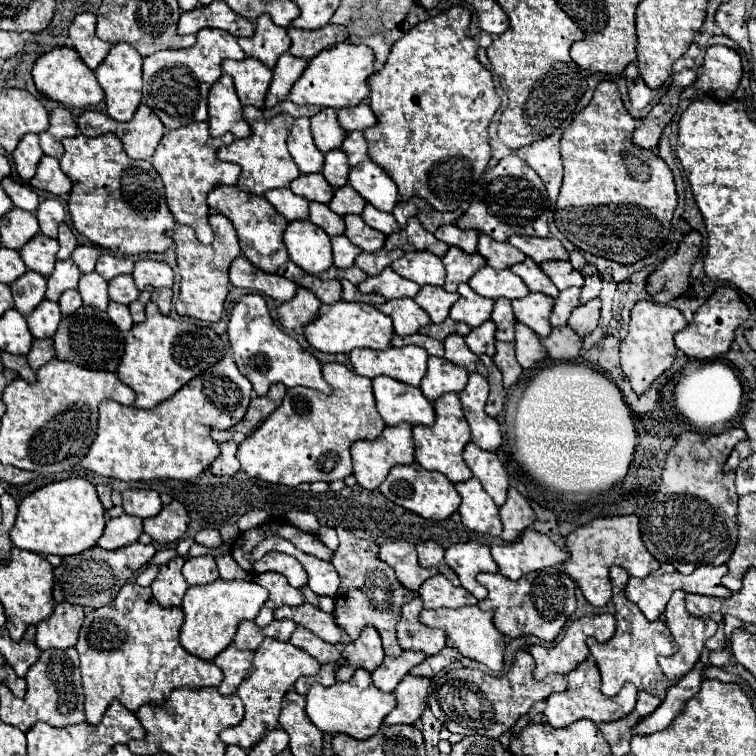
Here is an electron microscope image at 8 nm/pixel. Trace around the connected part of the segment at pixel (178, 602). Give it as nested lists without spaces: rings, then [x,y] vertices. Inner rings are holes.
[[[180,556],[170,560],[168,564],[160,566],[160,572],[150,586],[154,598],[164,608],[180,608],[182,606],[182,598],[188,590],[188,582],[182,576],[182,566],[184,566],[184,558],[180,558]]]

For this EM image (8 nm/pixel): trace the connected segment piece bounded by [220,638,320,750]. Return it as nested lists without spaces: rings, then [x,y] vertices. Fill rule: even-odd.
[[[266,638],[254,652],[252,668],[250,668],[248,676],[244,678],[244,682],[240,684],[240,688],[236,690],[236,694],[242,698],[242,702],[246,706],[244,720],[242,720],[242,724],[220,732],[220,740],[226,746],[240,746],[242,750],[250,750],[254,744],[258,744],[258,740],[262,740],[262,736],[266,732],[270,732],[278,726],[282,698],[294,686],[294,682],[302,676],[316,676],[318,670],[320,670],[320,662],[312,660],[312,656],[308,656],[308,652],[300,652],[300,648],[292,646],[290,642],[278,642],[278,640]]]

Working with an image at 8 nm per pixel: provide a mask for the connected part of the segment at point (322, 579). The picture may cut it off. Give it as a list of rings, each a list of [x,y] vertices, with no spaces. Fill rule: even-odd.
[[[296,550],[294,556],[304,566],[304,570],[308,572],[308,586],[314,594],[336,596],[338,586],[340,586],[340,578],[336,576],[336,570],[332,568],[330,562],[324,562],[316,556],[308,556],[300,550]]]

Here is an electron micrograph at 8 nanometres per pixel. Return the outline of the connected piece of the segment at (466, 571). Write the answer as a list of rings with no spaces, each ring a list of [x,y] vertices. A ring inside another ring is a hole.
[[[478,542],[454,544],[444,554],[446,564],[458,574],[460,584],[478,600],[484,600],[488,590],[476,582],[476,574],[480,572],[498,572],[496,562],[490,556],[490,548]]]

